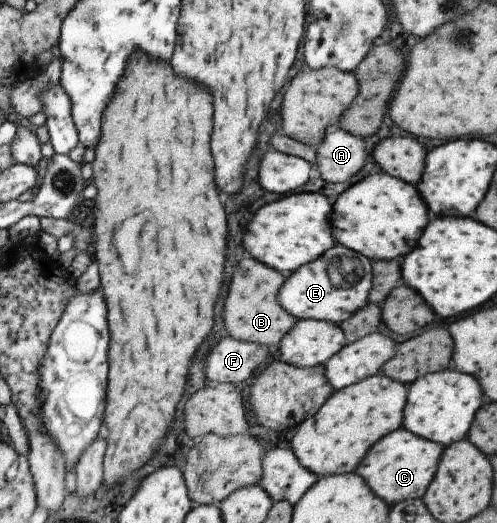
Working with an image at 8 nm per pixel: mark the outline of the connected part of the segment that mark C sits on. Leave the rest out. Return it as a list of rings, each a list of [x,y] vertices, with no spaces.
[[[403,428],[381,437],[373,444],[373,454],[367,454],[359,465],[355,474],[361,474],[385,502],[408,501],[409,499],[421,499],[427,485],[432,481],[437,463],[440,461],[442,446],[411,434]]]

